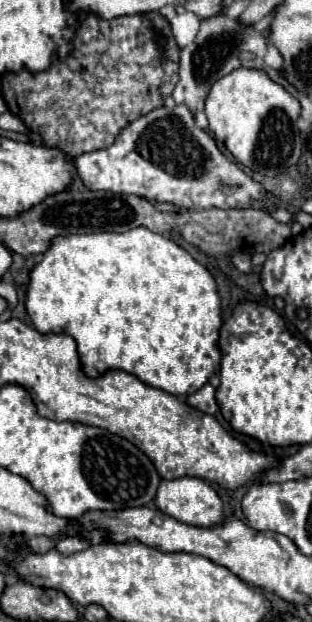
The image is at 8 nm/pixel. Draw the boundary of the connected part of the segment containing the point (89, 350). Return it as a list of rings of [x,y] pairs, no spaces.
[[[133,228],[129,232],[101,232],[101,234],[75,234],[75,236],[57,236],[51,244],[51,248],[45,252],[43,260],[31,270],[29,274],[29,290],[25,296],[25,308],[33,320],[33,326],[37,332],[41,334],[71,334],[77,342],[77,352],[79,352],[79,360],[81,360],[81,368],[85,372],[85,376],[89,378],[97,378],[101,374],[105,374],[107,370],[123,370],[129,372],[133,376],[137,376],[141,382],[165,390],[173,396],[189,396],[193,392],[197,392],[199,388],[203,388],[209,382],[209,376],[213,376],[219,370],[219,362],[221,362],[221,354],[217,348],[217,338],[219,338],[219,330],[221,330],[221,300],[217,294],[217,286],[213,276],[209,274],[209,270],[205,266],[201,266],[199,262],[195,262],[191,258],[191,254],[181,248],[179,244],[175,244],[173,240],[165,238],[163,234],[155,234],[149,228]]]

